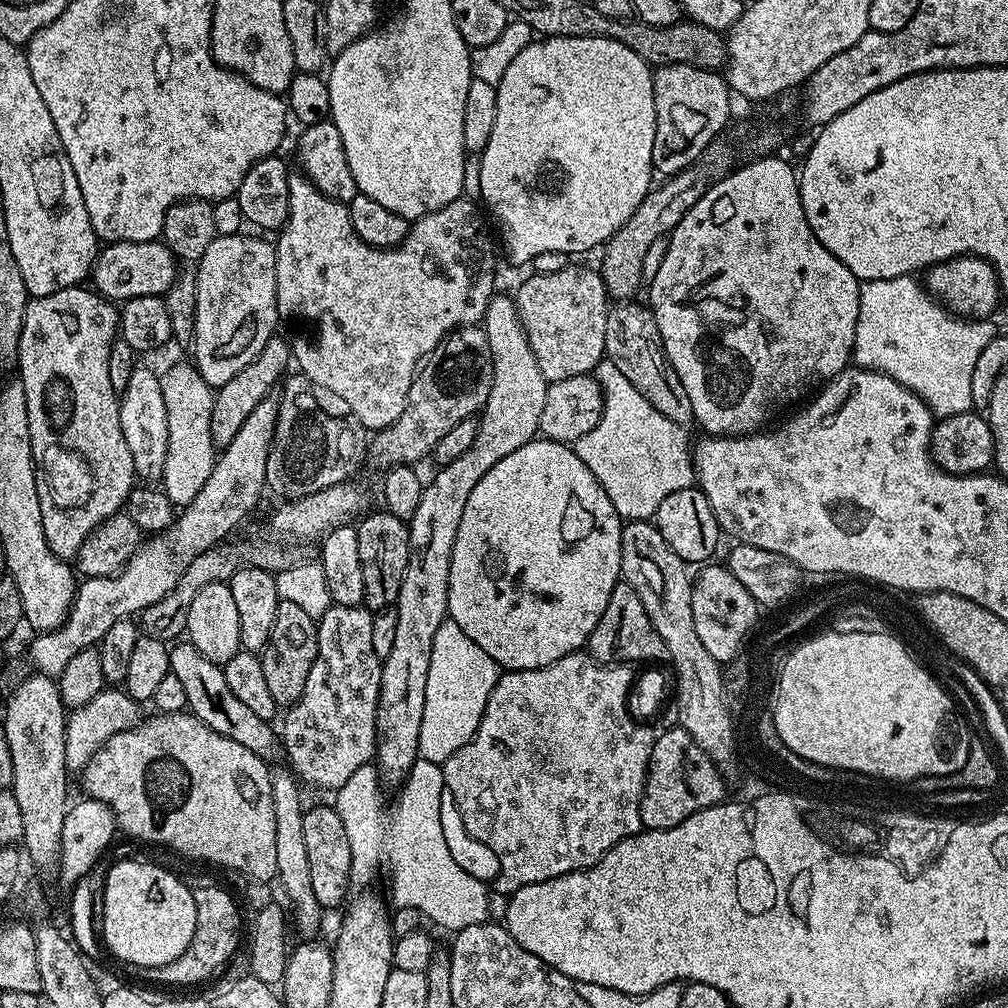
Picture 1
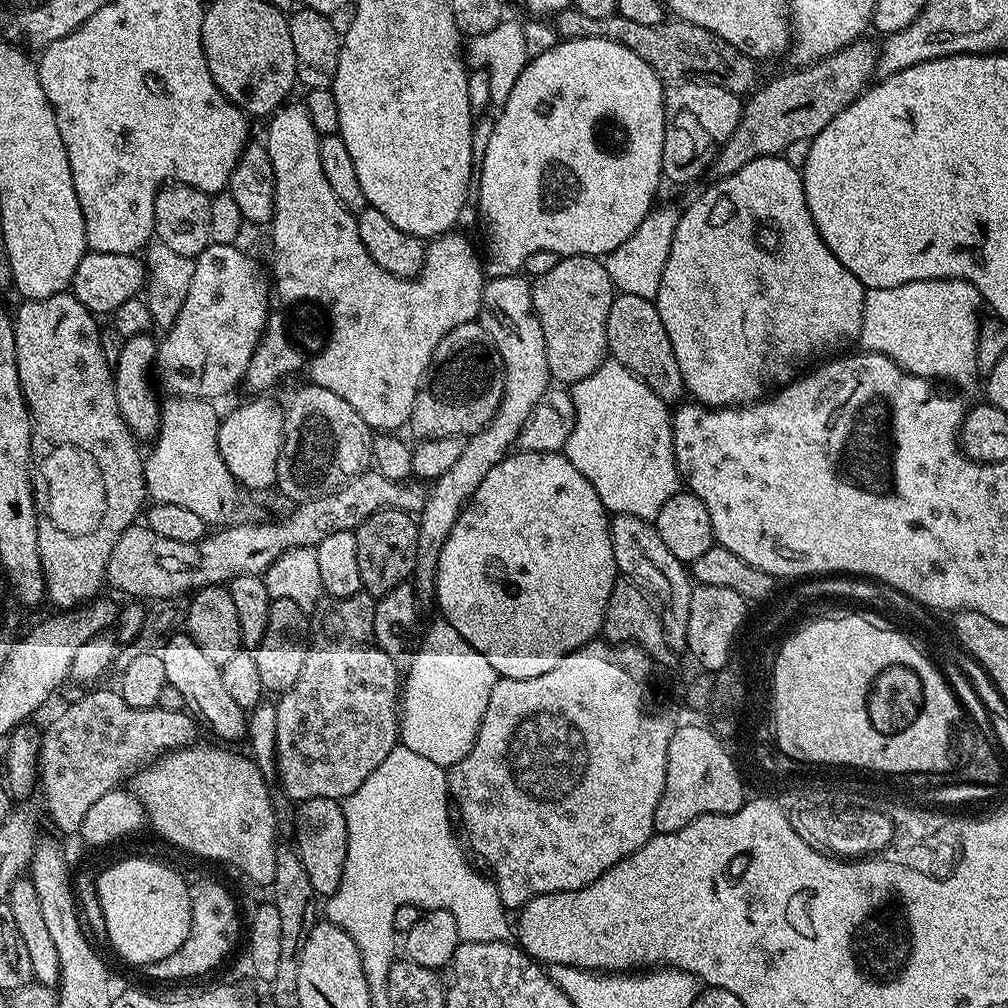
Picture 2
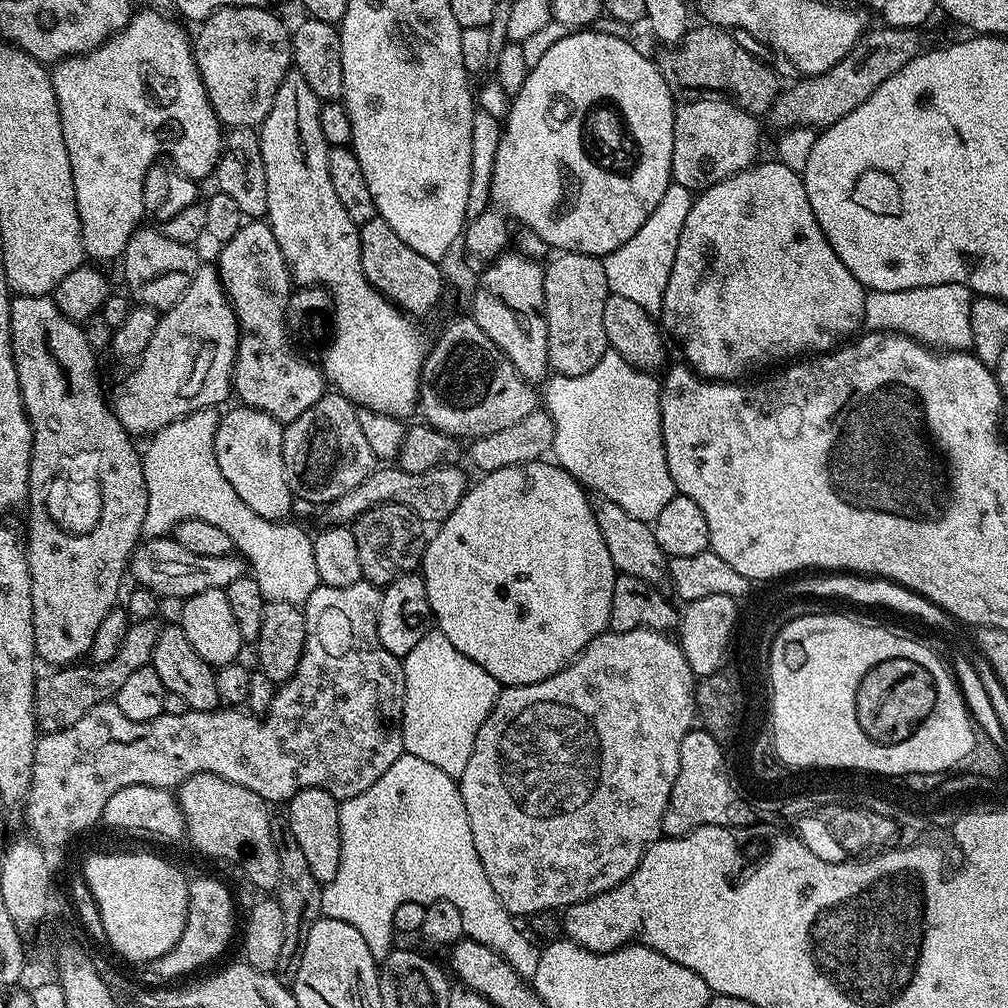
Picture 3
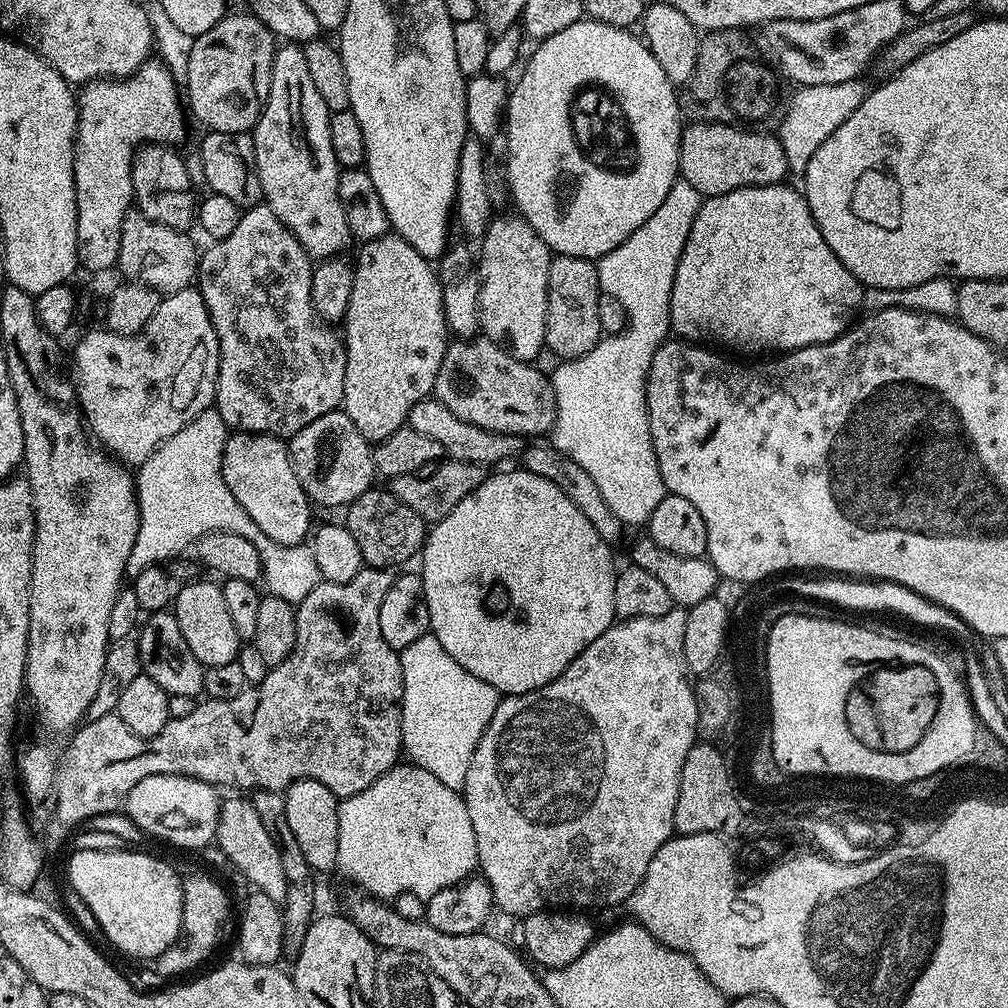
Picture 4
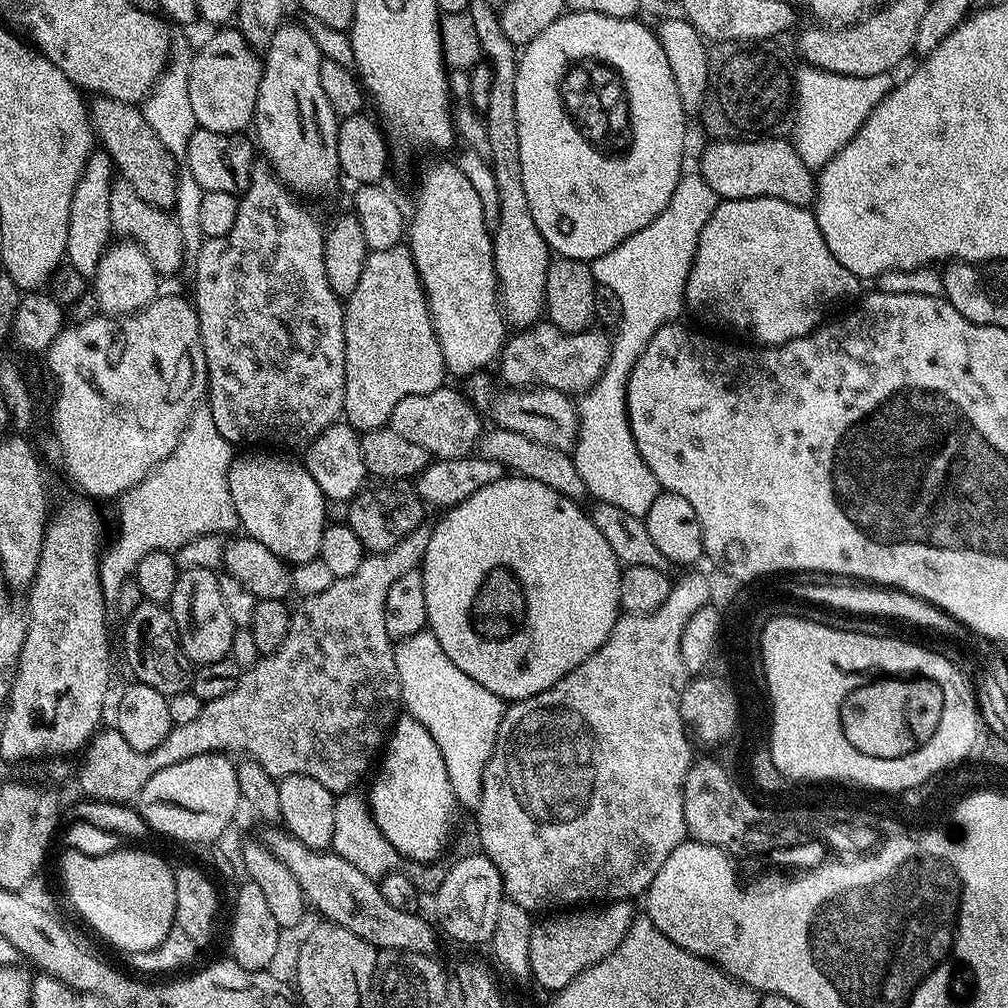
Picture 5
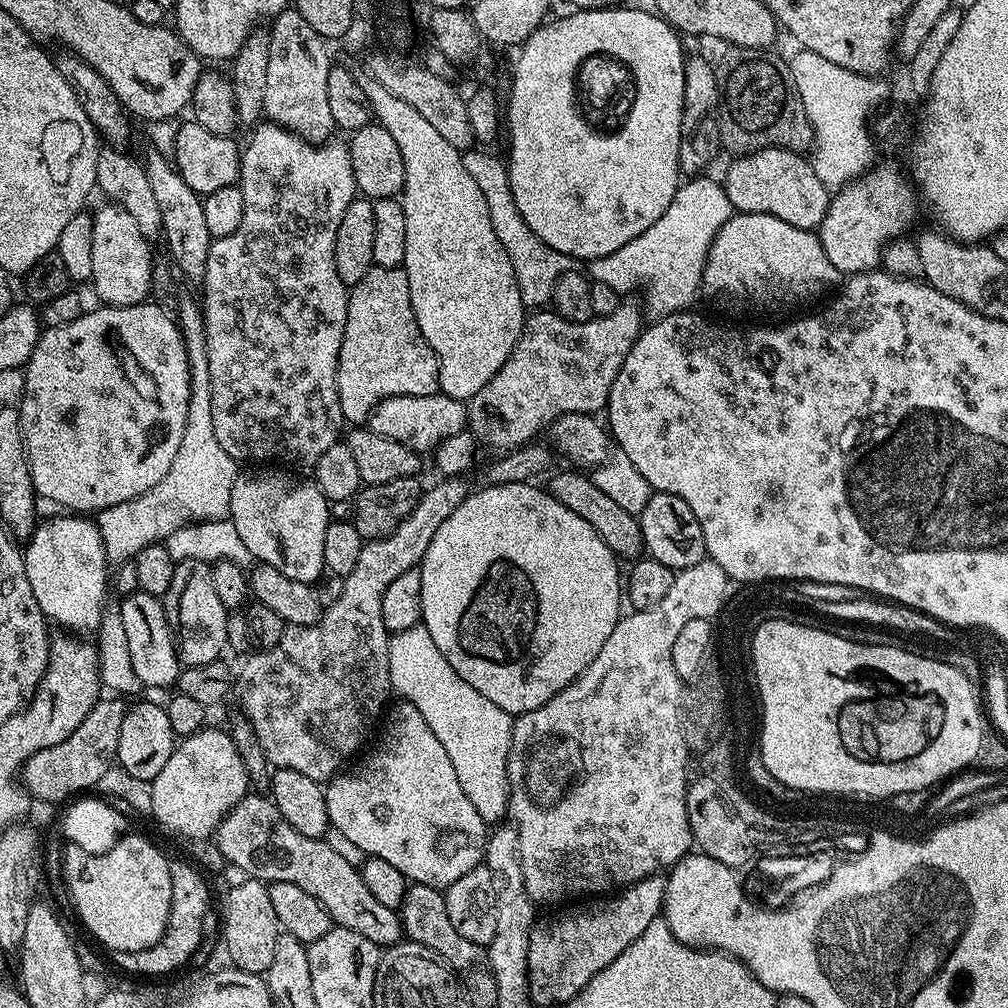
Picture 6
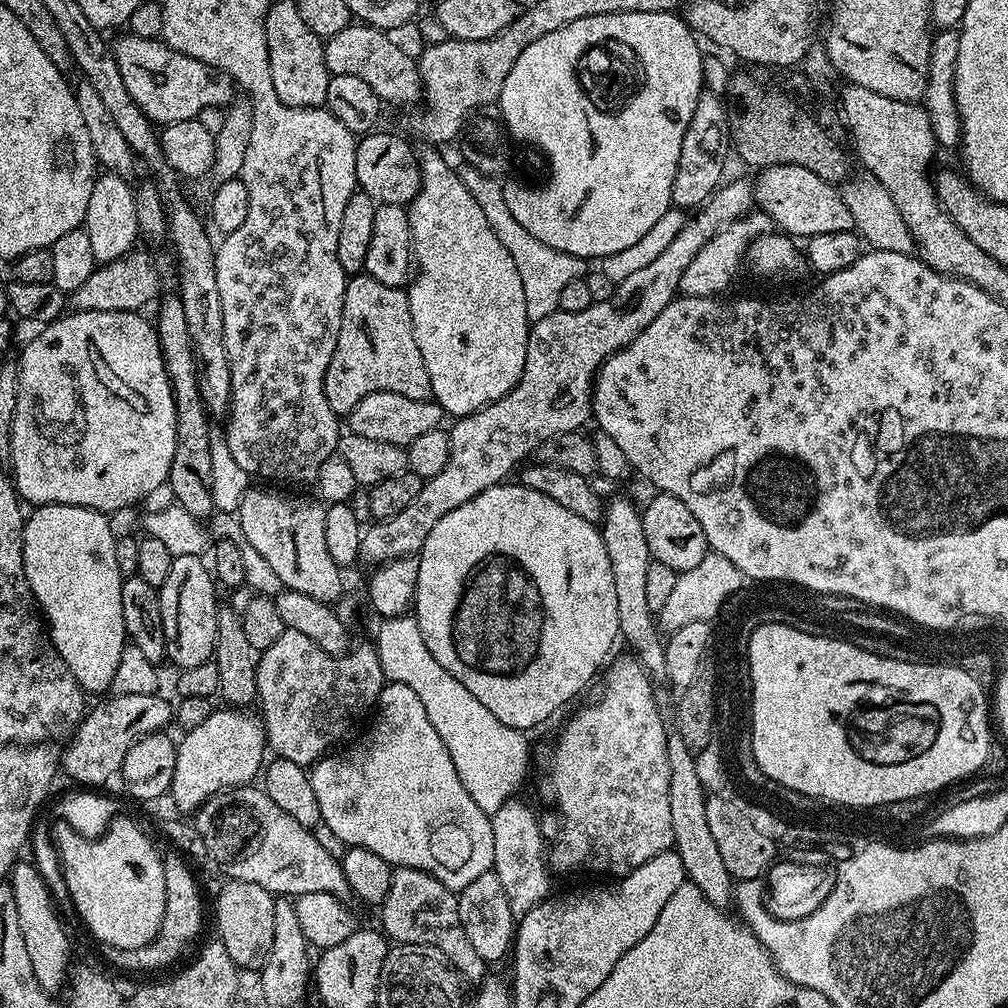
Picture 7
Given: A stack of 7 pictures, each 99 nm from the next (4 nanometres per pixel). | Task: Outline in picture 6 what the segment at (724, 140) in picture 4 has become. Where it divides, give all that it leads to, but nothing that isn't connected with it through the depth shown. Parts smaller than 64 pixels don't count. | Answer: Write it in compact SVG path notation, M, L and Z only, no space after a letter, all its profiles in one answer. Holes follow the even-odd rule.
M763 148L749 156L736 156L722 183L728 203L736 212L774 214L799 228L819 229L830 199L830 188L814 174L807 155L785 148Z

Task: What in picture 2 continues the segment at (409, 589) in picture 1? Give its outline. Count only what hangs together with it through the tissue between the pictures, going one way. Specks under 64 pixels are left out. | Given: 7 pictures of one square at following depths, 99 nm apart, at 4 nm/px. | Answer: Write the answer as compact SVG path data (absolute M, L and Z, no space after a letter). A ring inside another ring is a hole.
M523 275L503 276L497 280L489 279L485 283L478 322L486 330L500 355L504 367L504 393L492 421L481 432L475 432L465 439L462 454L454 461L454 466L450 466L450 470L446 470L442 478L431 481L427 489L428 498L418 514L418 558L411 575L416 595L424 602L433 599L438 558L442 554L442 546L446 546L450 530L454 530L454 522L458 522L461 512L478 490L482 478L486 478L486 474L490 474L490 470L494 470L494 466L498 466L498 462L502 462L519 441L522 426L526 426L526 418L530 418L542 394L548 392L552 380L546 362L542 326L538 322L532 301L532 286Z

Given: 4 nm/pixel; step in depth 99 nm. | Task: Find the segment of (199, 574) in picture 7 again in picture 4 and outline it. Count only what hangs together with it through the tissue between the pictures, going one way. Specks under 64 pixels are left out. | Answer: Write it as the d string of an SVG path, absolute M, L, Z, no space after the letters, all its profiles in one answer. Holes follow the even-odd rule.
M196 580L193 584L184 584L174 592L174 615L178 622L178 630L182 630L182 638L186 638L186 646L190 646L190 654L198 658L205 668L210 666L226 666L226 662L234 662L242 647L238 638L238 630L234 630L234 622L226 610L226 602L222 599L220 584L211 584L208 580Z

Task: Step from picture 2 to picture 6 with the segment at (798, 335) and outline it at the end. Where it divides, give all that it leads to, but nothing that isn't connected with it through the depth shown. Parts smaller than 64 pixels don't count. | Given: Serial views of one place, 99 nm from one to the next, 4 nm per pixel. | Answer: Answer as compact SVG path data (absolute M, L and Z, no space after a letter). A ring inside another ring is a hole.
M736 212L729 215L710 246L702 292L705 297L717 296L720 300L737 300L768 312L780 312L806 303L811 296L831 293L841 280L842 273L826 258L815 231L794 226L774 214Z

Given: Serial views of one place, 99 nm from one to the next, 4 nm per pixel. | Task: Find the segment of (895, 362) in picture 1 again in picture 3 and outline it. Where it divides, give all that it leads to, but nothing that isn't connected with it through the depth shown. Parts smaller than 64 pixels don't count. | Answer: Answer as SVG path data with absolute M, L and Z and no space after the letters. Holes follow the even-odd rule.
M961 284L872 292L864 297L864 324L878 332L903 332L937 350L968 350L972 347L970 306L973 299L974 293Z

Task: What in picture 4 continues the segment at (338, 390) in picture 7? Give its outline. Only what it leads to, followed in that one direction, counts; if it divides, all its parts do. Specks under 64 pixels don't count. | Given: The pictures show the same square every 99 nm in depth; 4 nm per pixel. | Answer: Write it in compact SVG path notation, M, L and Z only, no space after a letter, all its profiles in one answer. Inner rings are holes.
M395 234L363 241L359 248L360 253L357 254L356 260L354 259L354 290L350 290L350 298L343 309L345 312L342 343L346 354L346 374L344 375L342 410L350 418L350 422L354 422L354 426L358 426L358 434L362 434L362 438L375 442L390 438L390 434L394 434L394 430L405 427L413 406L418 402L429 399L435 393L438 370L442 366L442 358L446 354L450 343L450 329L448 319L444 313L444 288L440 285L440 278L433 261L428 260L422 254L418 254L418 250L414 250L414 246L410 246L410 242L406 242L402 237Z

